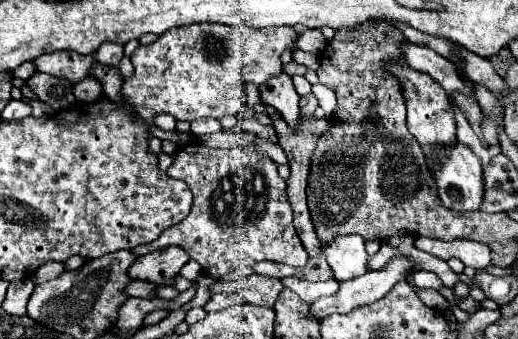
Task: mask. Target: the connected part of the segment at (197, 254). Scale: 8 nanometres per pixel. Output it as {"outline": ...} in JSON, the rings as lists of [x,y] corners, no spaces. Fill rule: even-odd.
{"outline":[[[198,142],[188,144],[178,150],[166,174],[188,184],[194,196],[192,210],[180,224],[162,232],[154,242],[132,248],[136,256],[180,246],[212,278],[226,276],[244,266],[254,266],[262,260],[284,262],[294,268],[306,266],[306,250],[292,226],[286,182],[280,178],[276,162],[256,152],[256,142],[228,150],[206,148]]]}

